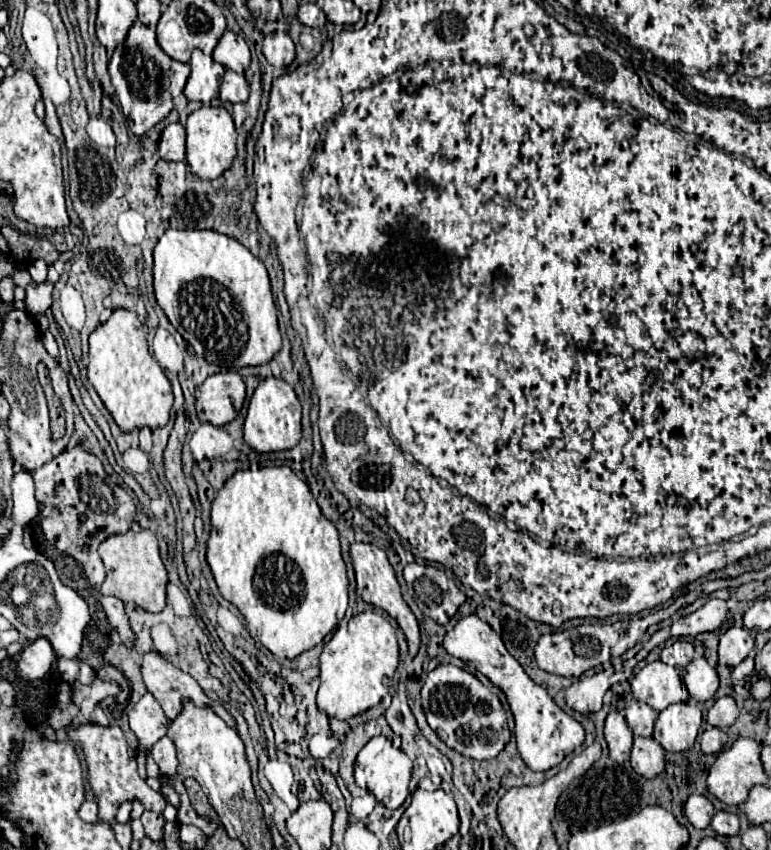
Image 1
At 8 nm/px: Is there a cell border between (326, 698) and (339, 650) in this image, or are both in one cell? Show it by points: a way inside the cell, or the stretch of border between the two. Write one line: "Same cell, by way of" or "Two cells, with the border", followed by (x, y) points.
Same cell, by way of (347, 673)

